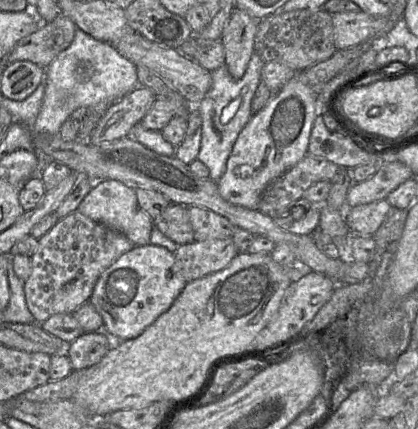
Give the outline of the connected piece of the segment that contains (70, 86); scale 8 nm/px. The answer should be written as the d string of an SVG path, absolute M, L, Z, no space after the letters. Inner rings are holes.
M77 28L72 43L63 50L45 70L45 93L40 112L31 126L34 134L60 135L60 127L71 114L81 107L102 109L103 113L113 103L132 92L138 85L137 69L110 43L99 41Z

